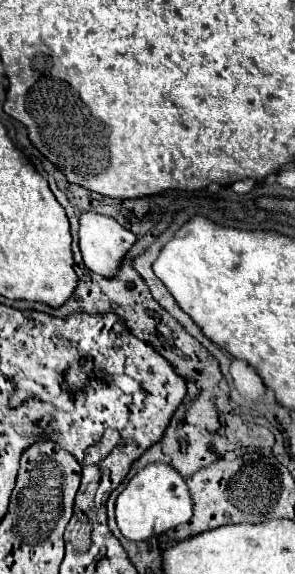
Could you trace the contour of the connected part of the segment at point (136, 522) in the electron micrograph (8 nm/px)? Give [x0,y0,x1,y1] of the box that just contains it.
[115,462,193,542]

